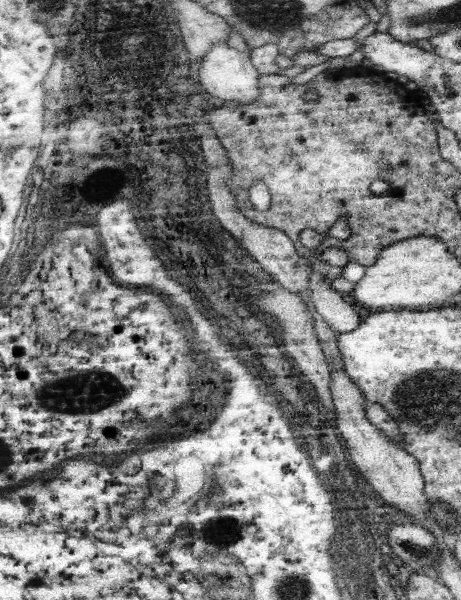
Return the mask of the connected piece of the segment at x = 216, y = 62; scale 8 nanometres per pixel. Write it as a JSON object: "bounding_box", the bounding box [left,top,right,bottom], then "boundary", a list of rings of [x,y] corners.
{"bounding_box":[198,42,261,104],"boundary":[[[217,42],[202,62],[198,64],[201,69],[201,86],[205,94],[220,98],[225,102],[232,101],[236,104],[252,104],[261,96],[259,78],[261,74],[254,68],[251,62],[250,51],[238,51],[227,45],[226,42]]]}

